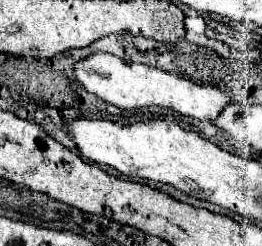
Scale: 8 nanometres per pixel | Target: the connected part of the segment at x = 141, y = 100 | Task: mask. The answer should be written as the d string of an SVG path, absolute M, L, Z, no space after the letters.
M103 51L81 59L77 65L73 65L73 73L75 73L75 83L79 83L87 93L121 109L159 105L159 107L179 111L181 115L189 115L205 121L205 119L215 119L221 113L221 109L233 101L231 95L223 93L217 87L211 87L211 85L201 87L173 73L167 73L149 65L131 63L115 57L113 53L103 53Z

